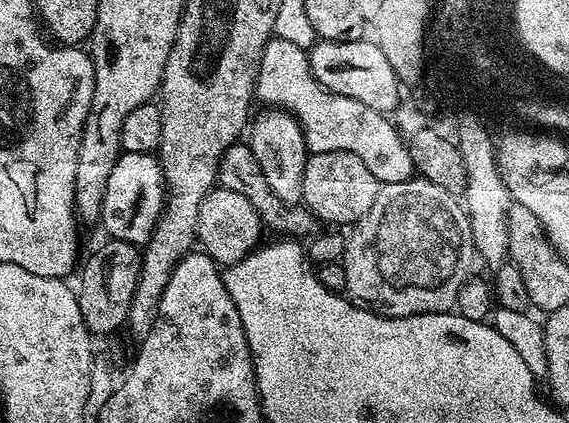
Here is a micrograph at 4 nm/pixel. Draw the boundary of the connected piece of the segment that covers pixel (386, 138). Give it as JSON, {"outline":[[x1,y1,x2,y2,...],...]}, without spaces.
{"outline":[[276,37,268,42,264,54,260,60,260,69,256,72,255,96,260,97,268,107,287,109,295,120,300,122,300,129,304,132,304,144,312,153,325,153,326,151,350,151,370,167,370,175,378,179,381,185,390,183,402,183,410,181,414,176,414,168,411,161,411,151,405,138,400,138,400,133,388,122,385,114,366,107,366,103,358,103,358,99,350,99,346,95,331,93,329,89,323,89,314,79,312,68,308,62,308,53,300,49,294,43,286,43,286,39]]}

